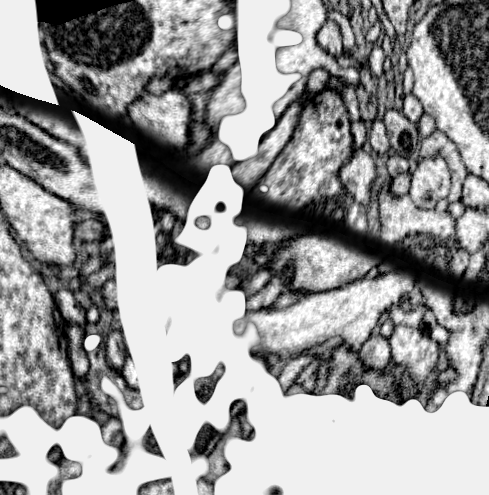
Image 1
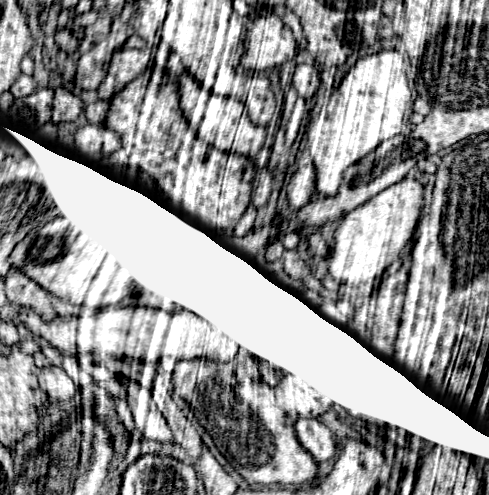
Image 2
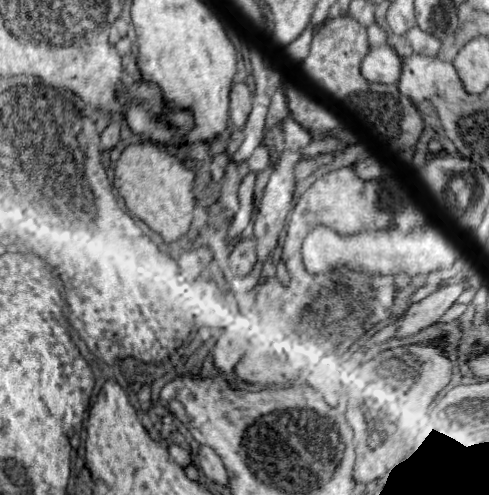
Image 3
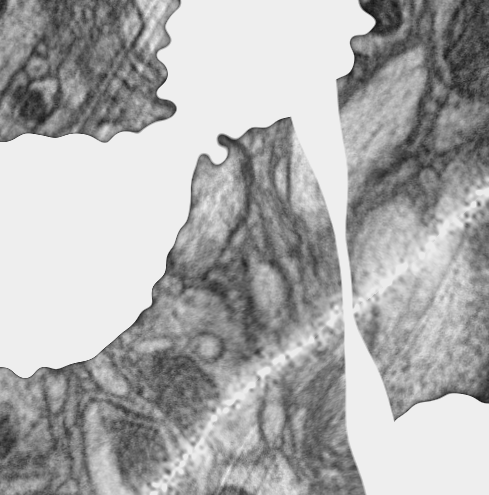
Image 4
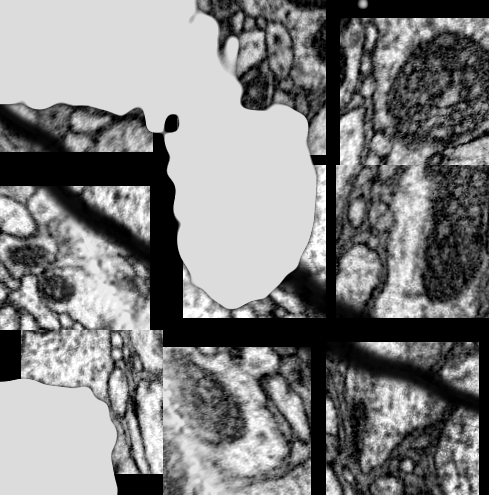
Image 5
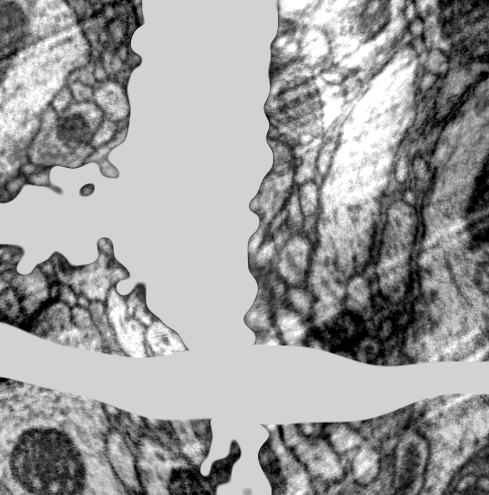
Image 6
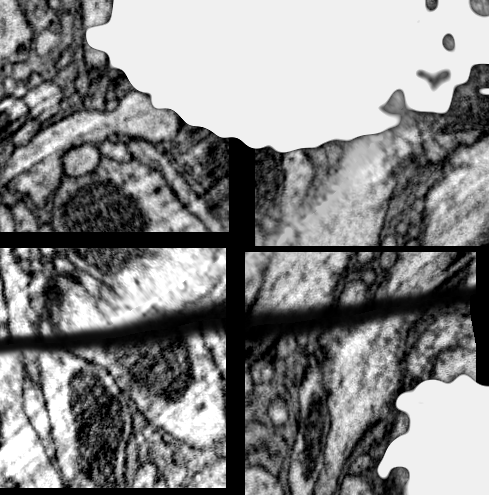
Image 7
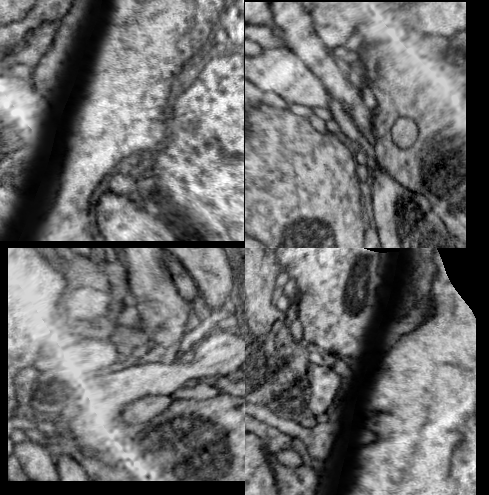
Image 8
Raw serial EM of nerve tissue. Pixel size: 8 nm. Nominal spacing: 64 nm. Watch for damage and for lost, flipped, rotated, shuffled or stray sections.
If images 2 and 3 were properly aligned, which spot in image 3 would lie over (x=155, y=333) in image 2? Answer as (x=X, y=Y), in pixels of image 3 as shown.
(x=418, y=252)

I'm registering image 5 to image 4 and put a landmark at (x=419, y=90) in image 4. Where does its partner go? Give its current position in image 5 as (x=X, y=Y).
(x=358, y=153)

